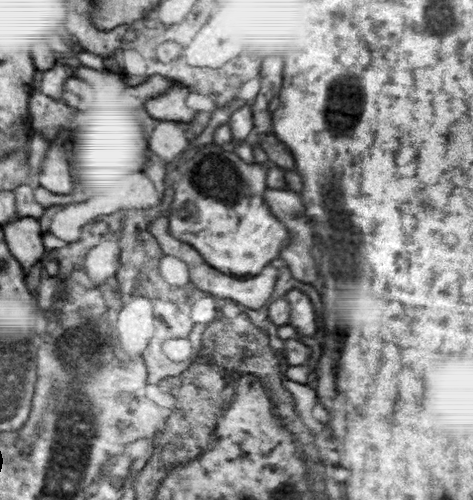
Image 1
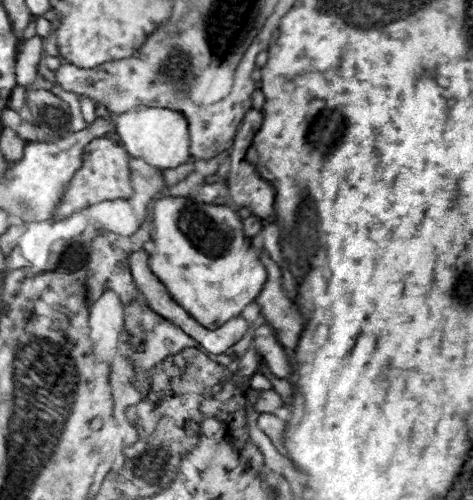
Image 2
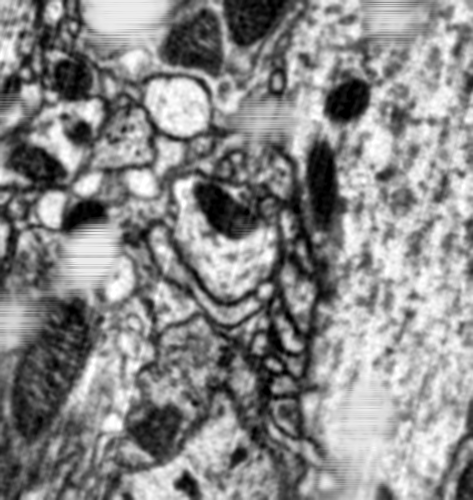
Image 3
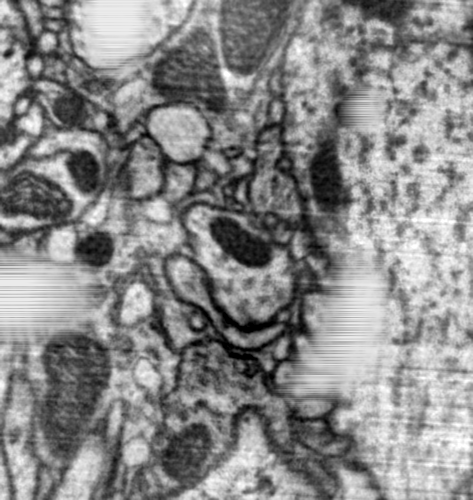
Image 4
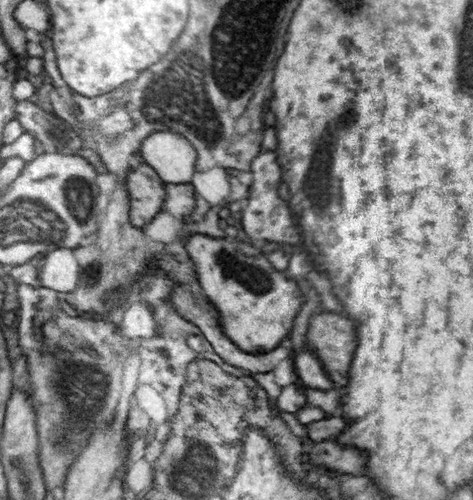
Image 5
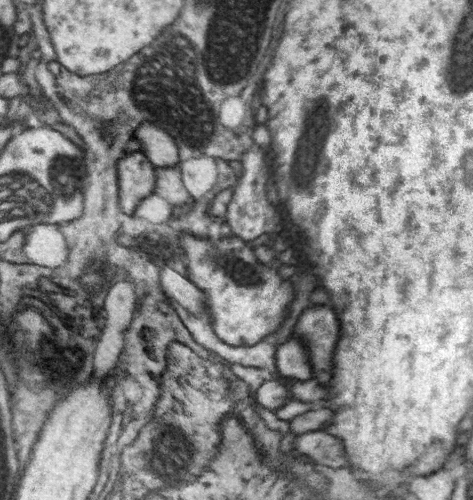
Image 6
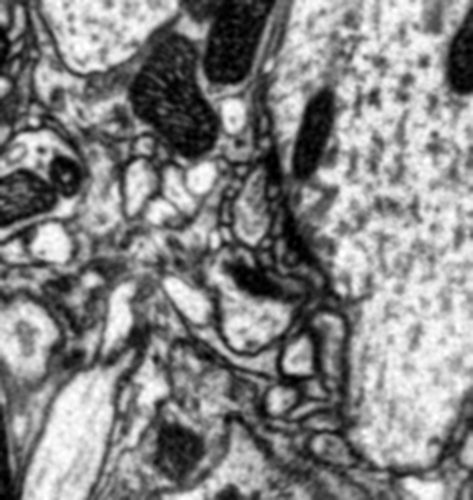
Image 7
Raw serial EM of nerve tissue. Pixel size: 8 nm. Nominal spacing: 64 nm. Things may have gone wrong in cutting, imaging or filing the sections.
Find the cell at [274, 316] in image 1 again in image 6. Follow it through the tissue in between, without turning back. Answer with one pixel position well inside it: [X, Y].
[272, 394]

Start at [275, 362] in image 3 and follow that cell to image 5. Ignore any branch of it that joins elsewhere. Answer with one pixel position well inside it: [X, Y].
[308, 415]

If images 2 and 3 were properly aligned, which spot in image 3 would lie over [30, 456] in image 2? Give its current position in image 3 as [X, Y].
[33, 418]

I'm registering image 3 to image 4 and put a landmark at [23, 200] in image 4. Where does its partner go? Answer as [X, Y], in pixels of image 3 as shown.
[17, 163]

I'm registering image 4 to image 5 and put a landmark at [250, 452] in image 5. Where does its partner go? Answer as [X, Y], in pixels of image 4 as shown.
[249, 432]

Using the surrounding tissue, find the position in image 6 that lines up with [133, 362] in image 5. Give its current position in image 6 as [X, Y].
[110, 343]

